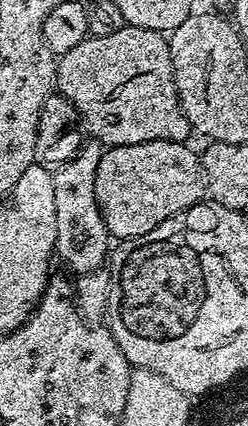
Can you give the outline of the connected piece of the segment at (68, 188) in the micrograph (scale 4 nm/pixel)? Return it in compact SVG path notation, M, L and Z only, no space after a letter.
M87 139L78 153L54 172L56 186L56 246L57 259L63 260L74 274L95 272L107 263L112 252L112 237L102 217L96 198L96 166L104 146L99 140Z

